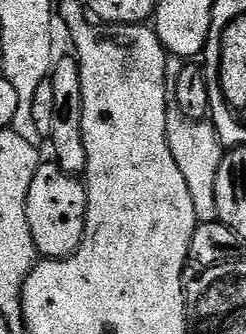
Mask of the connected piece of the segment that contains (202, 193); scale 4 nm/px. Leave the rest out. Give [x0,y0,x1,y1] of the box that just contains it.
[166,98,224,224]

